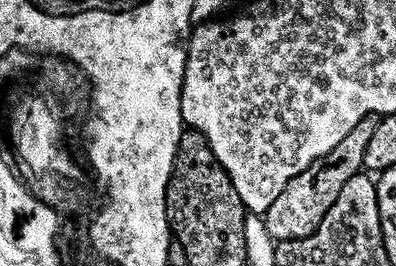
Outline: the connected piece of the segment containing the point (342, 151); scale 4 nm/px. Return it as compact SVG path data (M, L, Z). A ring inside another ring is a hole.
M374 115L362 118L362 122L358 122L358 126L354 126L354 130L350 130L350 134L346 134L346 138L342 138L342 142L338 142L330 154L310 162L302 174L286 182L286 190L282 190L282 194L270 202L270 210L262 213L264 225L273 241L306 238L318 227L322 218L326 218L326 210L334 206L338 194L342 194L342 186L346 186L346 182L350 182L350 178L357 176L364 168L366 145L379 121L380 117Z

